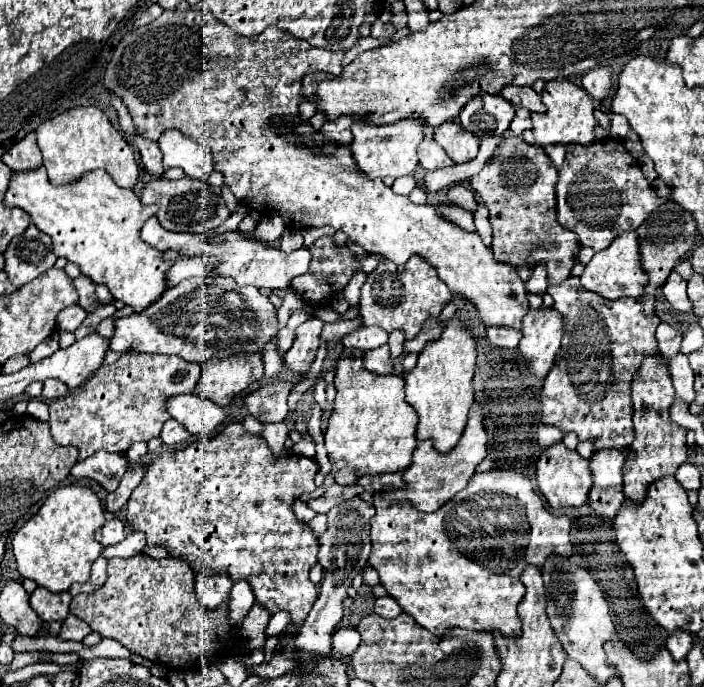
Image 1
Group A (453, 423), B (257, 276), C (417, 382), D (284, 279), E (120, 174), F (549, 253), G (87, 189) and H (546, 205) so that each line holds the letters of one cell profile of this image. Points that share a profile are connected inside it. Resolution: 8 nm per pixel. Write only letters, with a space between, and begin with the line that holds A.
A C
B D
E
F H
G

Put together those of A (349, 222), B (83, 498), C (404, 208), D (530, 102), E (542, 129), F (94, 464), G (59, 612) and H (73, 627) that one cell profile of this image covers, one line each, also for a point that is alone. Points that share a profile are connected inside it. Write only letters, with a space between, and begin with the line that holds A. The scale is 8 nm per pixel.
A C
B
D
E
F
G
H

